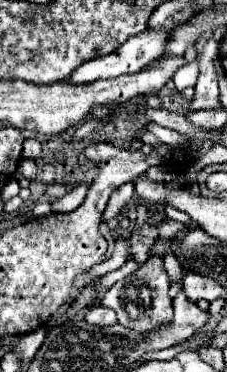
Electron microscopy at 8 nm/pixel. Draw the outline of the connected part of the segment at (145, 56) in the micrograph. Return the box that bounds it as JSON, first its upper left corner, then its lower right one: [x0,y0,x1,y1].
[67,30,169,84]

